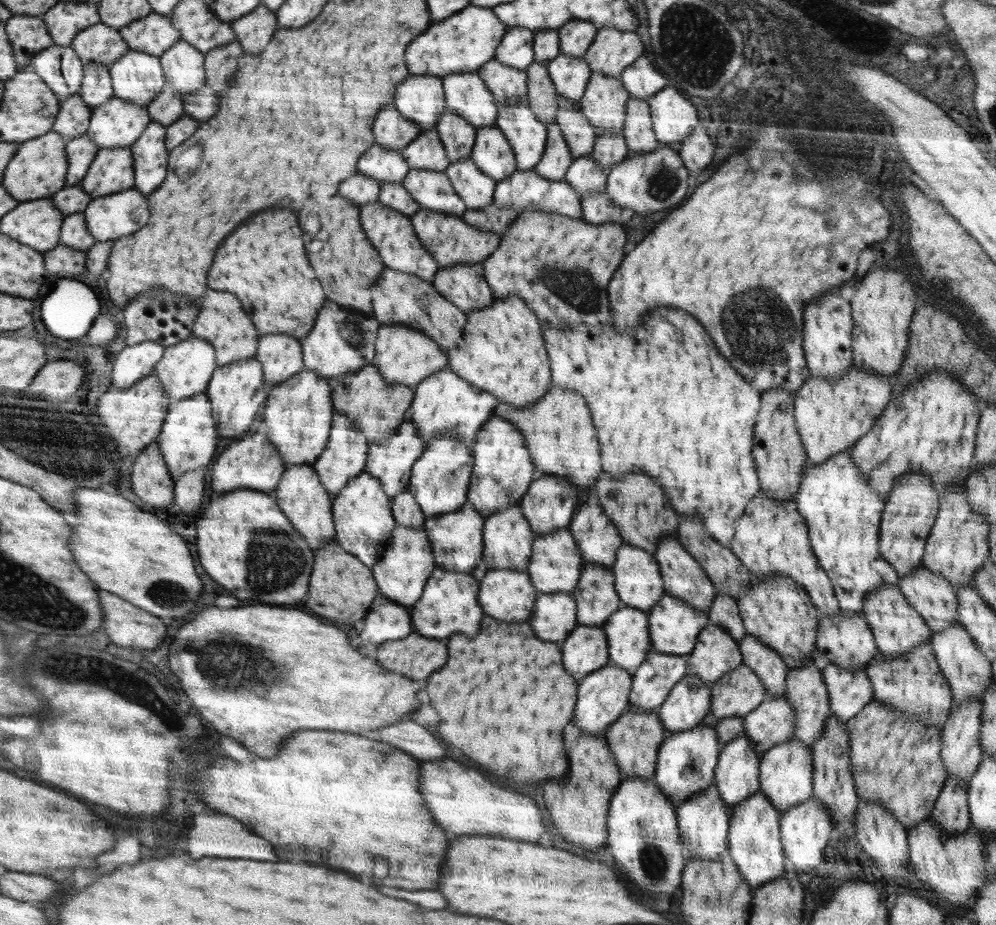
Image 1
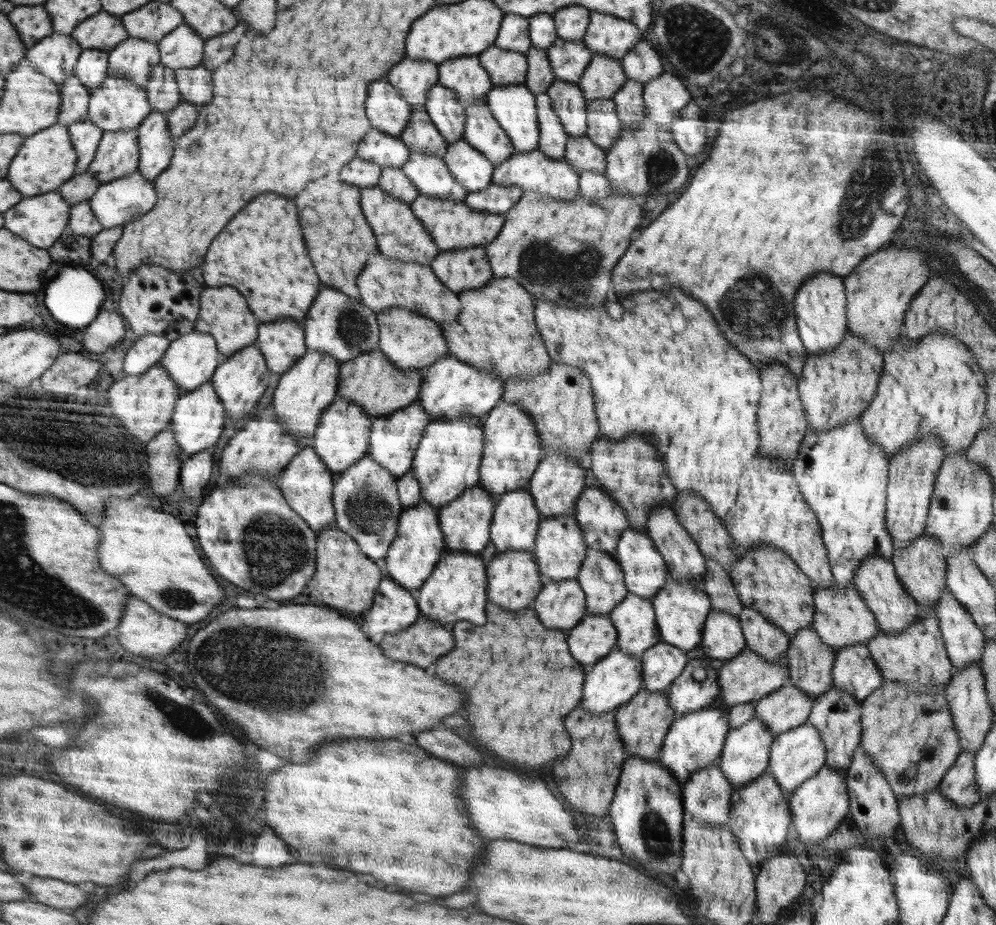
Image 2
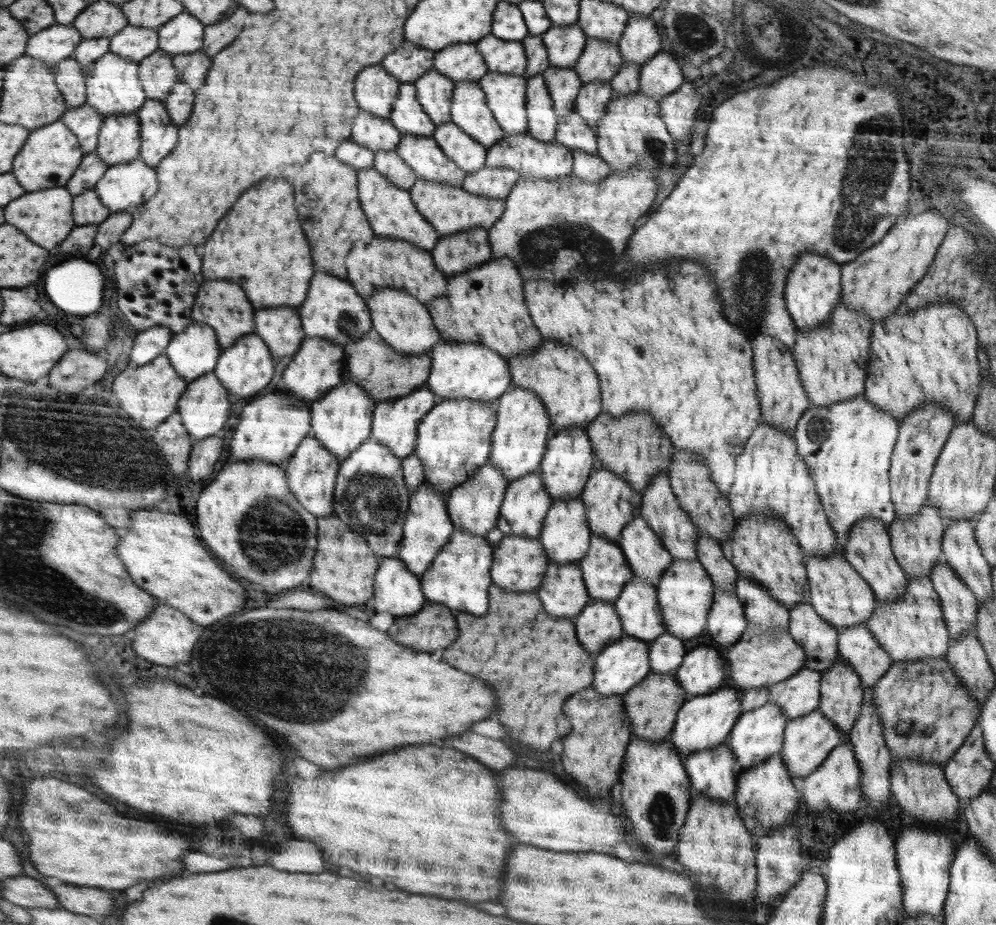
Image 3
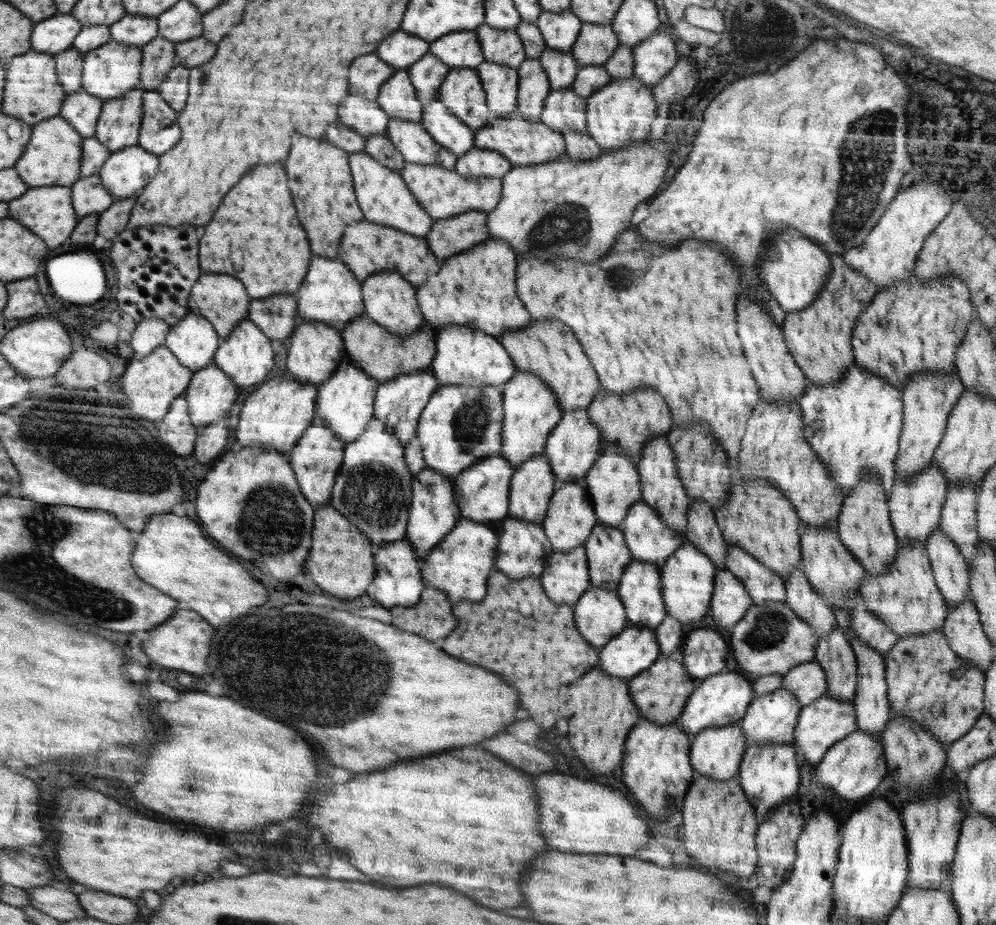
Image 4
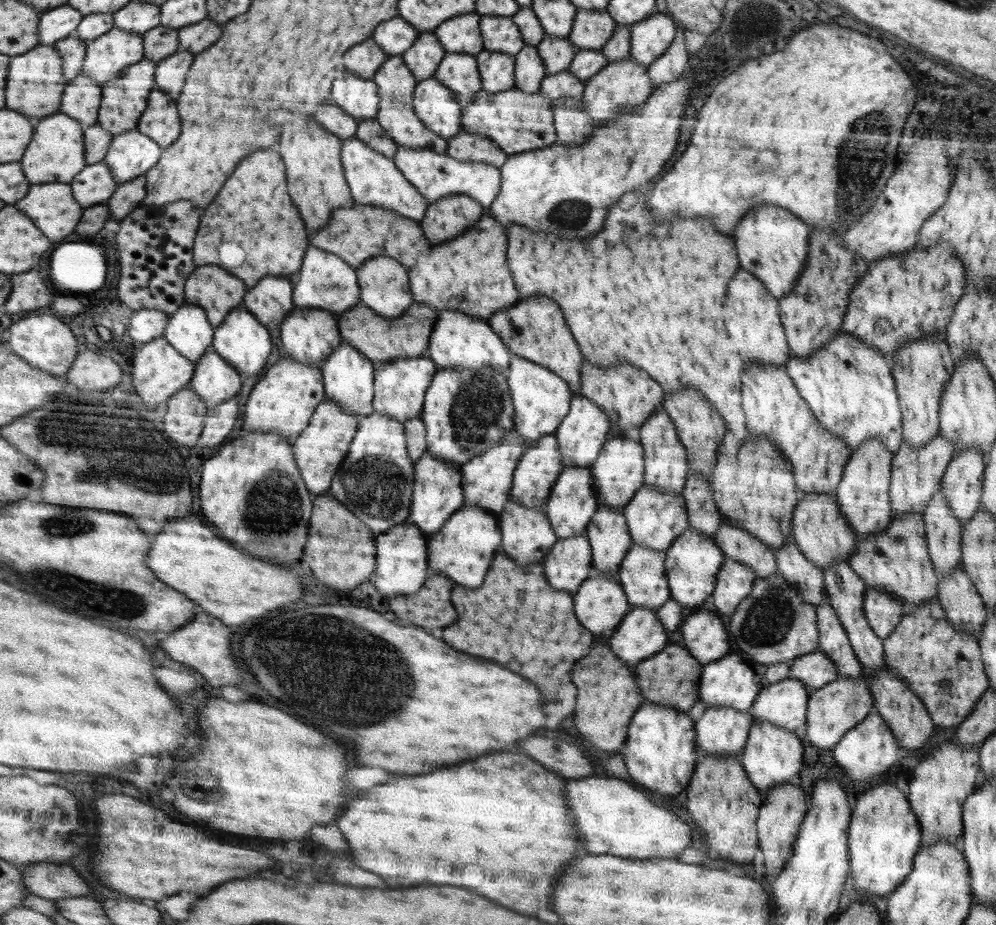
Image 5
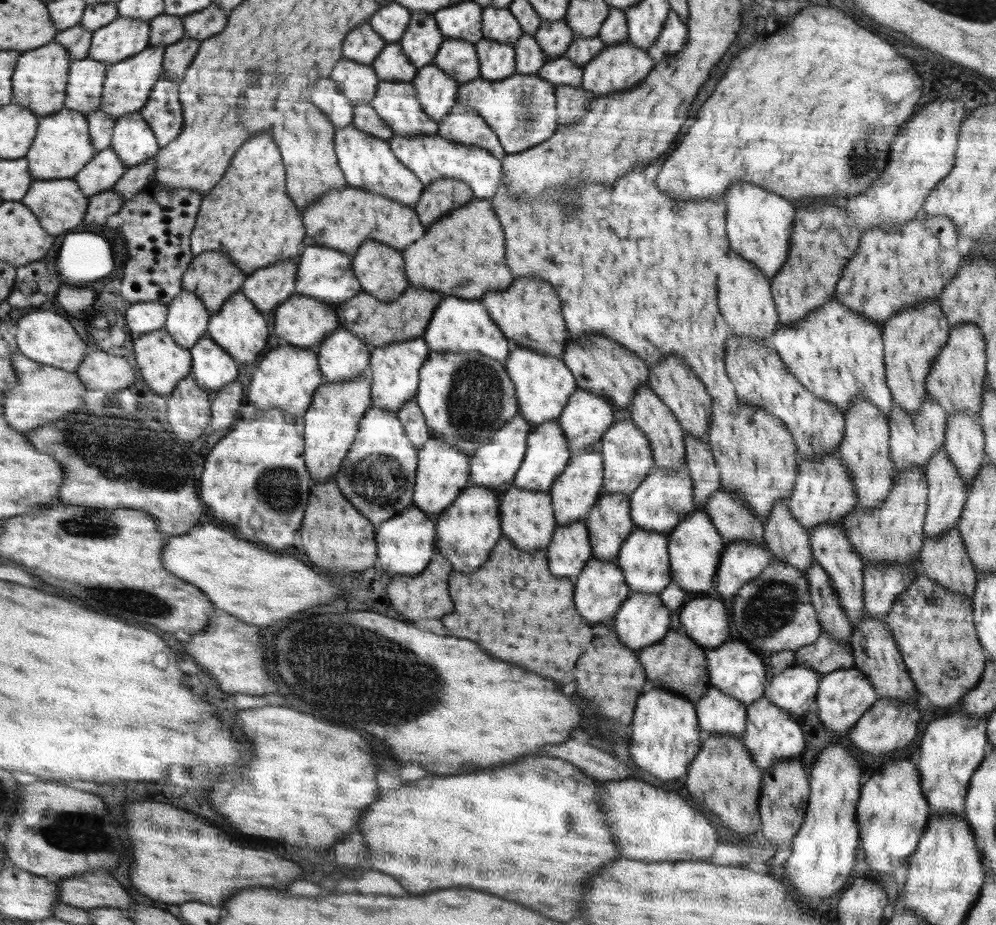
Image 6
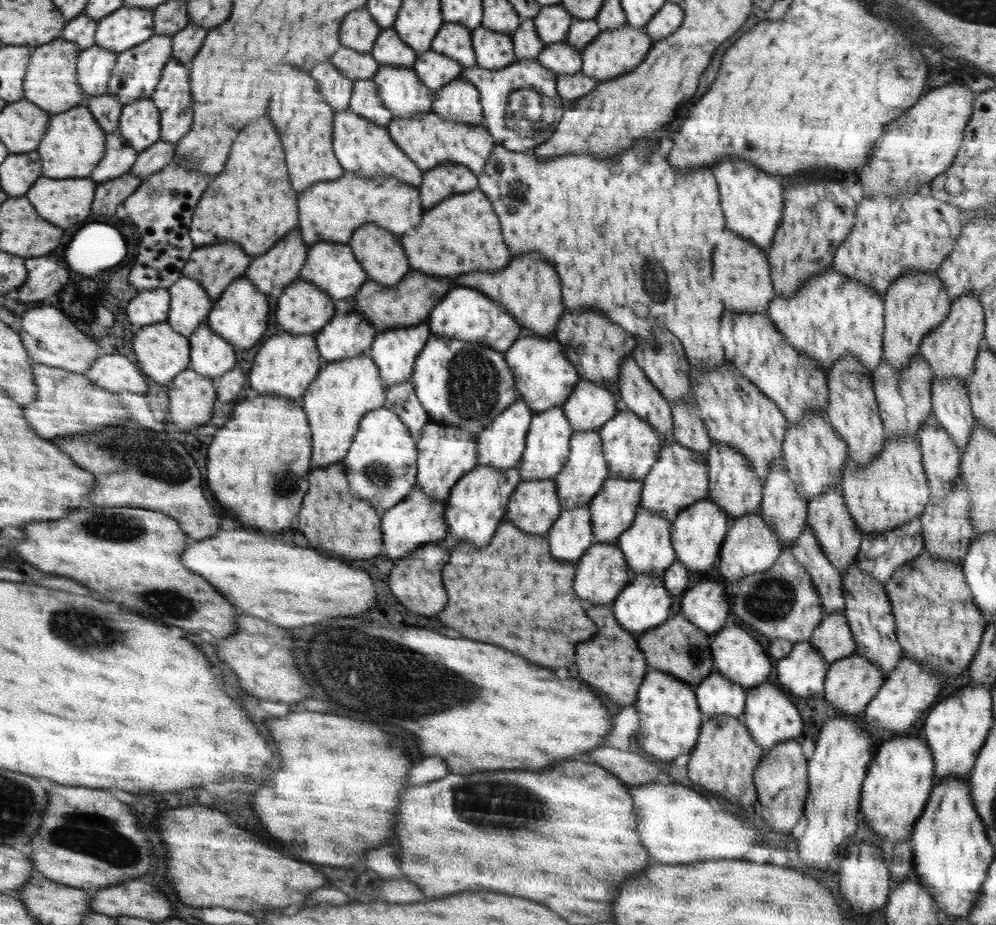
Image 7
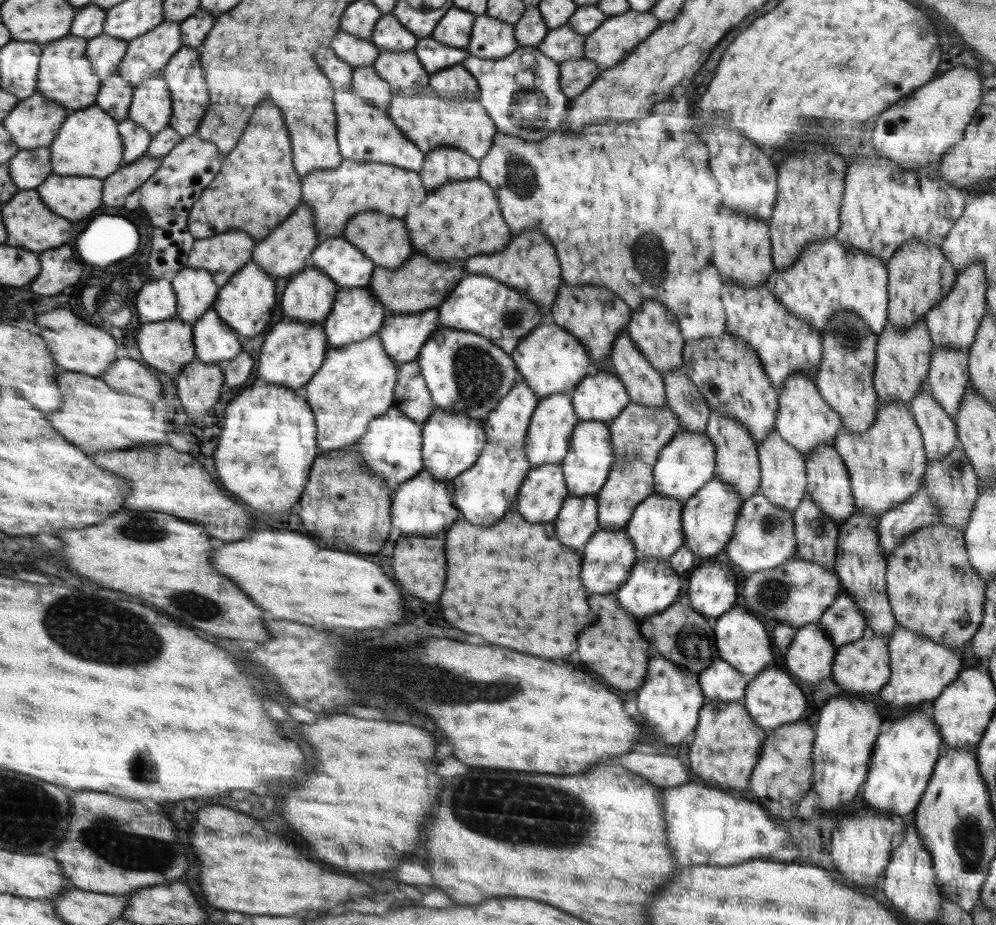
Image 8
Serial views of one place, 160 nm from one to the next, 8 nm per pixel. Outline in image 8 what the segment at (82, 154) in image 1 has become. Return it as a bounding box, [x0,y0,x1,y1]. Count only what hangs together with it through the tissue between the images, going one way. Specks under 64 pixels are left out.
[86,33,128,82]

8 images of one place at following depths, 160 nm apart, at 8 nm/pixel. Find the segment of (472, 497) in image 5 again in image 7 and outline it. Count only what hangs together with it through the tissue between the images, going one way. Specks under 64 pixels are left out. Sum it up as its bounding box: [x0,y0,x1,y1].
[476,397,533,470]

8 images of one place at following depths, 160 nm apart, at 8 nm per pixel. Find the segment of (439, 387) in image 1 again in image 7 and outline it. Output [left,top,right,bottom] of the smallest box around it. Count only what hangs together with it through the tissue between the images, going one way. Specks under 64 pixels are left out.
[426,285,522,353]

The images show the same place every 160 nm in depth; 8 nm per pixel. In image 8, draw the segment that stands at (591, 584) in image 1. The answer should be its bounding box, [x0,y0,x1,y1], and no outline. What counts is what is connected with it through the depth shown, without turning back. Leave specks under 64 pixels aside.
[594,460,655,531]

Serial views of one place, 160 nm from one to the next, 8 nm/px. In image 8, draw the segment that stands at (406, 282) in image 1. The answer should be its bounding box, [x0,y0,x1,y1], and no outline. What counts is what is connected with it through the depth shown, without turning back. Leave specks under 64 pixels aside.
[303,159,427,240]

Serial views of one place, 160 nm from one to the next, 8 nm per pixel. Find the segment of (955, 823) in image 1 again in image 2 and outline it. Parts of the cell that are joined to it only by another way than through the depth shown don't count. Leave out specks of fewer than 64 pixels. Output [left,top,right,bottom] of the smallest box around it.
[938,751,980,808]

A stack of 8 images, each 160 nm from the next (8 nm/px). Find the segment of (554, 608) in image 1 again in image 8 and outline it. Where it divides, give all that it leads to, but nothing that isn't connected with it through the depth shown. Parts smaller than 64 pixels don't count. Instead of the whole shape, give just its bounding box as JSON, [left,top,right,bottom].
[552,496,599,552]

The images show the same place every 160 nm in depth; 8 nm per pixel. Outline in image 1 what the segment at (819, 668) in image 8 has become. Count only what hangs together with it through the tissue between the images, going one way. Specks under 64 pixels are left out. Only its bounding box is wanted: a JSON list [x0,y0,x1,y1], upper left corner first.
[714,734,761,818]

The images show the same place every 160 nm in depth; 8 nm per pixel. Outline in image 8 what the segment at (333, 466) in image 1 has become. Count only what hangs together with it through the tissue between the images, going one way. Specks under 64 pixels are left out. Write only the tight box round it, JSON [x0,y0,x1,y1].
[322,287,385,348]

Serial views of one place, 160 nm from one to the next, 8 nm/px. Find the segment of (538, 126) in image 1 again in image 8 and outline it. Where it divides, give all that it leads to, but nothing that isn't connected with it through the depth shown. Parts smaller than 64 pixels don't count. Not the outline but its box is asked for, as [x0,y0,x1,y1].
[469,14,519,60]

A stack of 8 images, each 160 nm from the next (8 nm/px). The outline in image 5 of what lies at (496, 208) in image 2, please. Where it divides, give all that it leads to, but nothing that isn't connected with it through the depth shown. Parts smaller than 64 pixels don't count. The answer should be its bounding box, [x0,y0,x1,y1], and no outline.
[446,129,507,169]

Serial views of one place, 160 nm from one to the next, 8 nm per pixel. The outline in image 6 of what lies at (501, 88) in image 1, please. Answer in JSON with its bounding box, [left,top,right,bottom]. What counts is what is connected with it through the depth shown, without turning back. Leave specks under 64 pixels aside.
[481,5,523,46]

